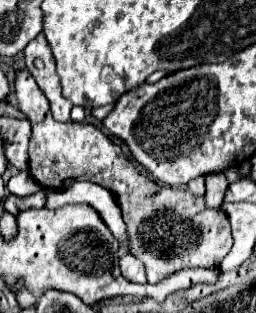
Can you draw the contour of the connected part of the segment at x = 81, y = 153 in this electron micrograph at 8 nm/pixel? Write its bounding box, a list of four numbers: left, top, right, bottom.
[16,70,232,282]

